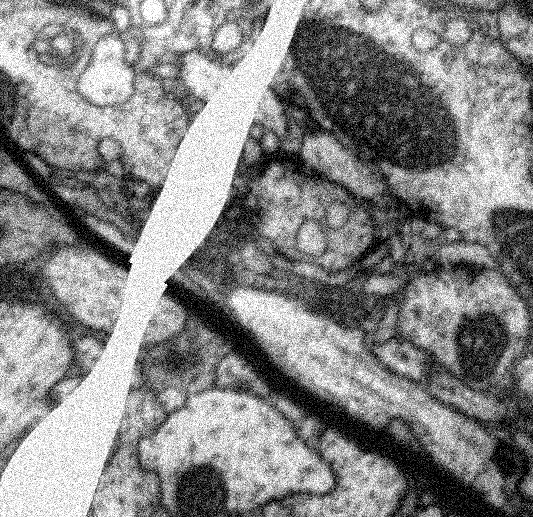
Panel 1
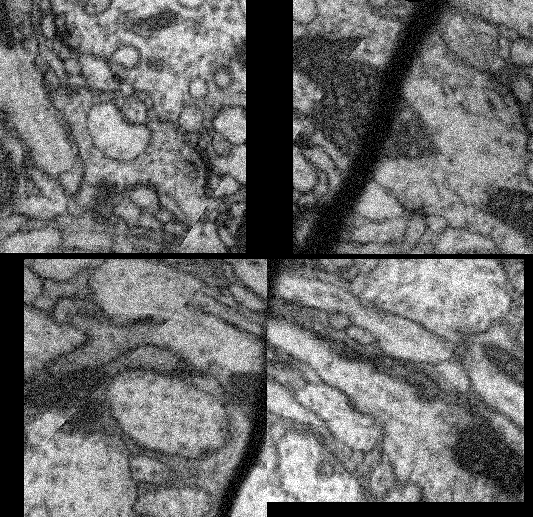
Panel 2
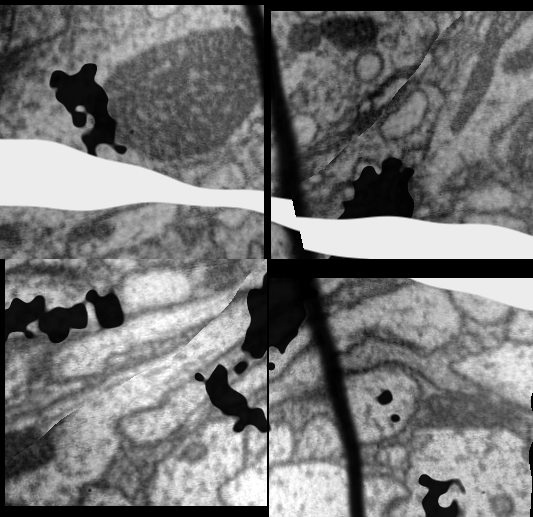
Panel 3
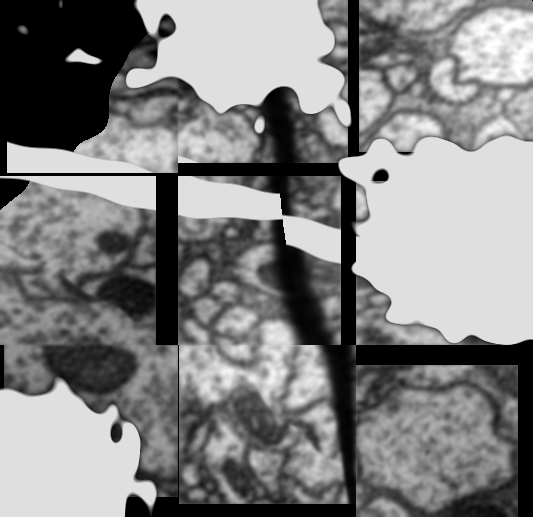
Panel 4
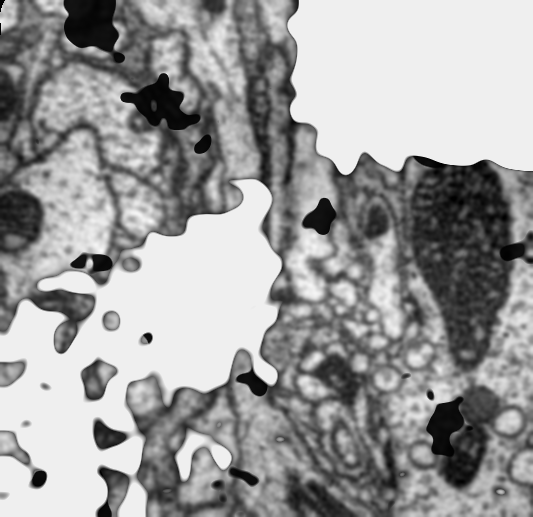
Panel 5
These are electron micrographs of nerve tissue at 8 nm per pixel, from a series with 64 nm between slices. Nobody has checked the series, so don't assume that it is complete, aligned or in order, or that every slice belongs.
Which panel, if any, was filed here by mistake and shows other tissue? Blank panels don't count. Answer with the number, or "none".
4

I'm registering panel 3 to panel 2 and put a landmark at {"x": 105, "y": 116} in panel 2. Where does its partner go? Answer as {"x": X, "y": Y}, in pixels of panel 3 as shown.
{"x": 412, "y": 98}

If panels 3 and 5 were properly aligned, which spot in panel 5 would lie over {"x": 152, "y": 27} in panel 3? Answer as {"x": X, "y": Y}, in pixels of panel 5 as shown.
{"x": 530, "y": 223}

